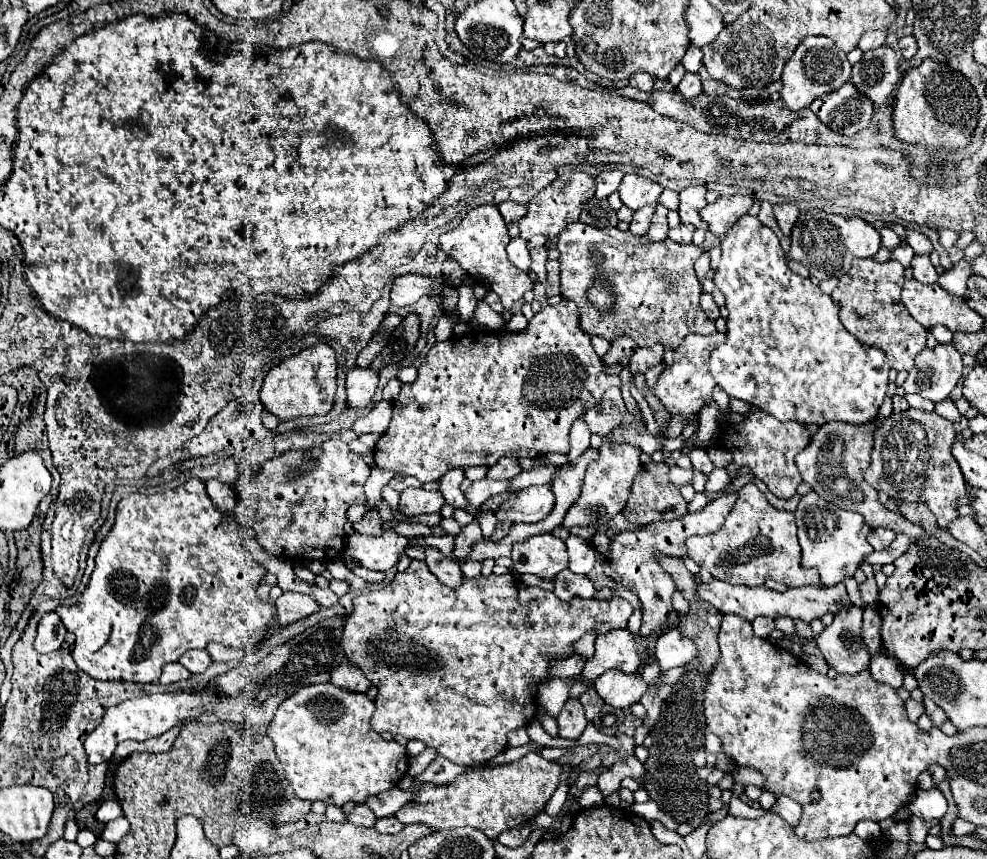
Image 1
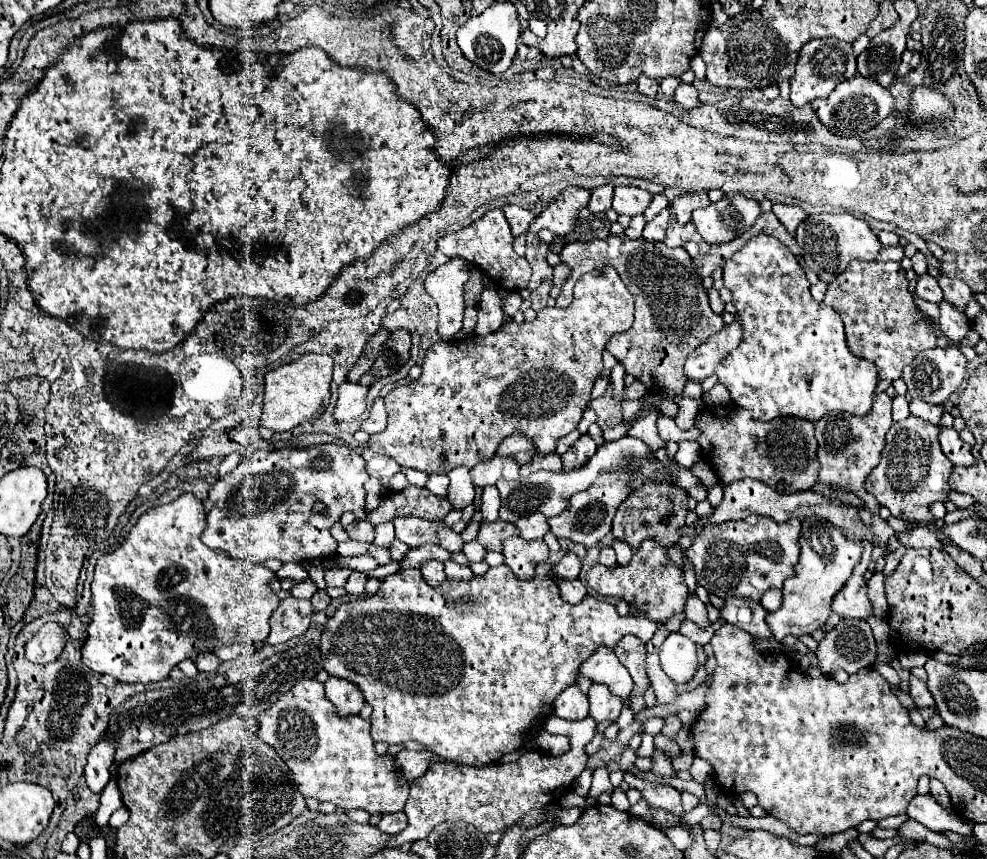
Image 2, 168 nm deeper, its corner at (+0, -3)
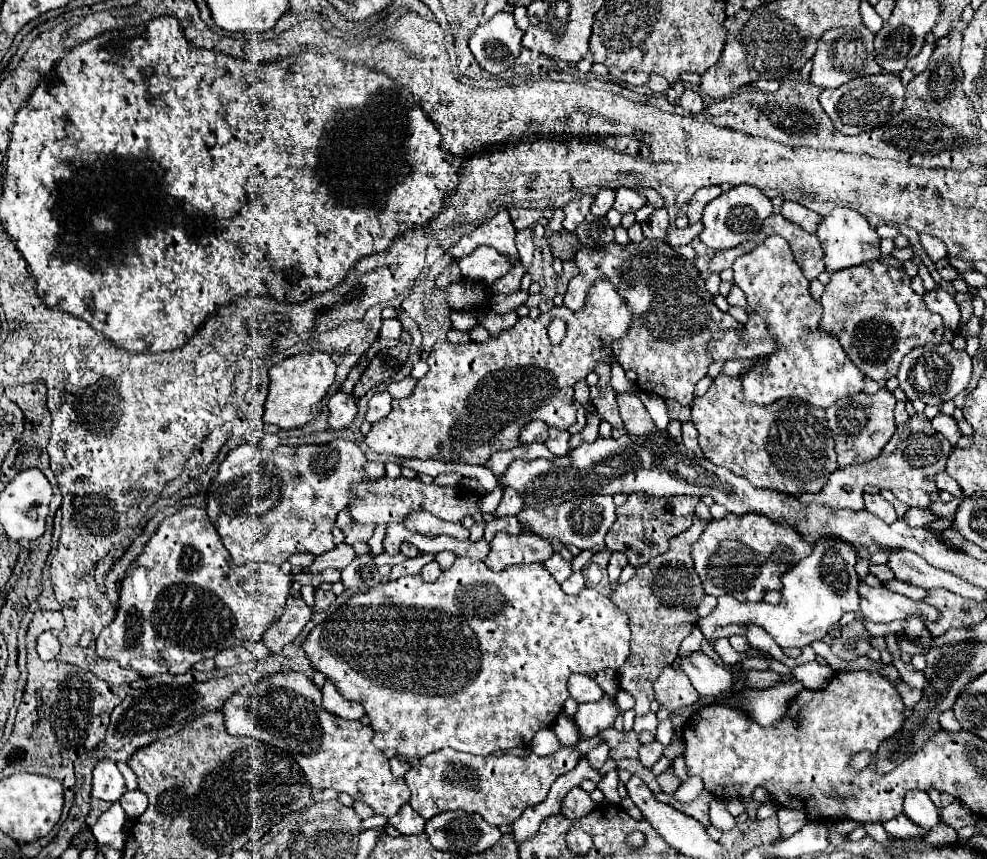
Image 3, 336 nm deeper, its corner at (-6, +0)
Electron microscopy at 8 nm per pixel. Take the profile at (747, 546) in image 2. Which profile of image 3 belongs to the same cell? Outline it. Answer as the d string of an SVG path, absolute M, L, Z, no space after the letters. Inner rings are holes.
M727 513L723 519L713 519L691 547L695 571L703 581L705 593L715 597L729 593L743 603L763 601L769 589L779 591L781 575L811 553L811 545L807 545L791 525L775 525L775 521L759 517L759 513L747 513L747 517Z

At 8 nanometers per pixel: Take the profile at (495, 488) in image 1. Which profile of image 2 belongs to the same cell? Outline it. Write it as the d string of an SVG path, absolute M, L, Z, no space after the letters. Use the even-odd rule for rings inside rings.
M491 456L485 462L479 462L471 468L471 478L475 486L489 486L495 484L499 478L517 480L519 478L519 464L509 456Z

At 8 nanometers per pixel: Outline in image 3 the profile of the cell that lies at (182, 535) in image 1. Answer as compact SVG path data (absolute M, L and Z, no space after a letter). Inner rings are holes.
M185 505L175 515L159 523L143 553L129 565L119 581L117 615L99 635L97 653L105 661L117 661L123 669L137 671L141 677L153 677L159 673L181 675L187 673L197 661L215 657L227 647L243 645L243 641L259 641L261 635L283 615L289 589L291 575L285 575L275 565L233 565L231 555L223 547L205 509Z

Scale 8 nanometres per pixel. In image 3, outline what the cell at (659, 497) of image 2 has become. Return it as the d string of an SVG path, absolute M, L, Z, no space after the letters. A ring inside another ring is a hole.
M631 493L625 505L617 507L617 519L605 537L605 545L611 551L621 551L629 557L631 565L643 565L651 557L657 557L669 549L671 537L691 527L691 517L697 497L643 497L643 493Z

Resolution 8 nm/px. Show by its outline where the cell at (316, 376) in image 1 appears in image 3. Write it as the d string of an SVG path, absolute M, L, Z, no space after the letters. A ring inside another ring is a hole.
M311 351L311 353L299 353L295 357L289 357L269 371L269 397L265 401L265 423L273 423L281 429L297 429L315 419L317 411L311 411L315 405L323 401L327 395L327 389L335 381L335 363L327 353Z

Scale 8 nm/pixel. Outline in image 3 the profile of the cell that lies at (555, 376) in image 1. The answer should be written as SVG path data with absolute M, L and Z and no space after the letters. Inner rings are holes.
M599 279L589 289L581 311L573 313L563 307L553 307L551 311L541 313L537 319L521 317L511 329L503 329L497 337L489 337L485 343L469 341L465 345L455 345L449 341L439 341L433 345L433 351L427 357L427 375L415 385L411 397L393 399L393 411L385 419L373 423L365 443L375 453L387 453L395 457L485 465L491 453L519 445L519 431L523 425L527 425L527 421L541 419L549 427L565 431L577 421L573 385L583 381L597 363L605 363L609 357L613 357L611 343L627 335L631 321L631 307L627 301L623 301L623 297L619 297L615 285L611 285L607 279ZM557 317L565 321L567 335L559 345L551 345L547 337L547 325Z

